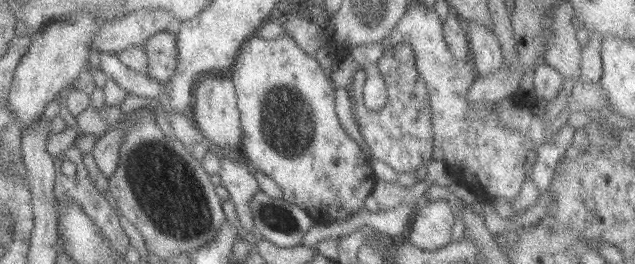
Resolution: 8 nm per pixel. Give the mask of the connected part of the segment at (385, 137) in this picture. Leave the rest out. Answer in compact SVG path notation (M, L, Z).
M396 44L387 48L377 60L377 68L387 95L384 105L378 111L368 111L364 107L361 94L365 80L363 71L356 70L348 86L360 137L371 153L370 159L388 164L395 173L414 174L418 167L432 160L432 127L426 88L418 78L413 52L407 44Z

